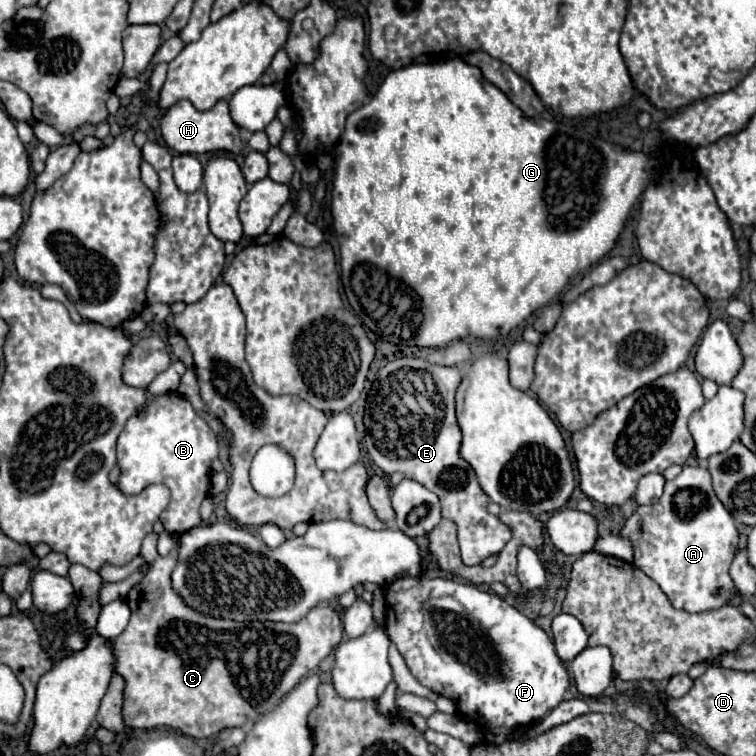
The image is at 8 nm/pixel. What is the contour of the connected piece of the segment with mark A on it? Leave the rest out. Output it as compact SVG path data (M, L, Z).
M684 466L684 470L674 480L666 482L664 494L658 502L652 506L638 506L632 518L624 524L622 534L628 536L634 546L634 564L662 588L674 608L686 612L716 610L724 604L730 604L732 596L736 594L728 570L738 550L738 530L734 518L714 494L708 470L698 466Z

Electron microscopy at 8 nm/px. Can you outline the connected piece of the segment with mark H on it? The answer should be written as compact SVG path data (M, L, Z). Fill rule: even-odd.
M180 100L162 112L160 130L162 130L164 142L180 154L204 154L204 152L218 152L218 150L238 154L244 148L244 144L238 136L238 126L230 118L230 110L228 110L226 100L216 102L214 108L204 110L204 112L196 110L192 106L192 102Z

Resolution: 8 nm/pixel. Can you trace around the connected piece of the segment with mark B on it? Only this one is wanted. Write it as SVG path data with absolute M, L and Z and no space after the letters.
M176 392L156 396L126 422L118 436L118 488L124 494L132 494L132 490L144 490L150 484L168 486L172 500L160 514L160 522L166 532L184 534L202 522L198 510L208 496L210 464L218 458L218 452L216 434L188 400Z

